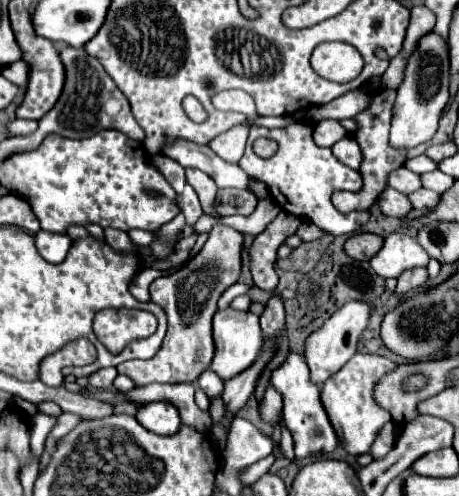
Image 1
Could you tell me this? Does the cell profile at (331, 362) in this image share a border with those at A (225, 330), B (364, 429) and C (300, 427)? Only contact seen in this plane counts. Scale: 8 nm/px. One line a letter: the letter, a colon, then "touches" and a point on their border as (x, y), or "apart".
A: apart
B: touches (338, 369)
C: touches (309, 373)

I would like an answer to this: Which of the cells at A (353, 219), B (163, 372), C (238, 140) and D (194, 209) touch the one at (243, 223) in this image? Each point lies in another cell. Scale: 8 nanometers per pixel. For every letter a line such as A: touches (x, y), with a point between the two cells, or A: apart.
A: touches (275, 202)
B: touches (237, 230)
C: apart
D: apart

